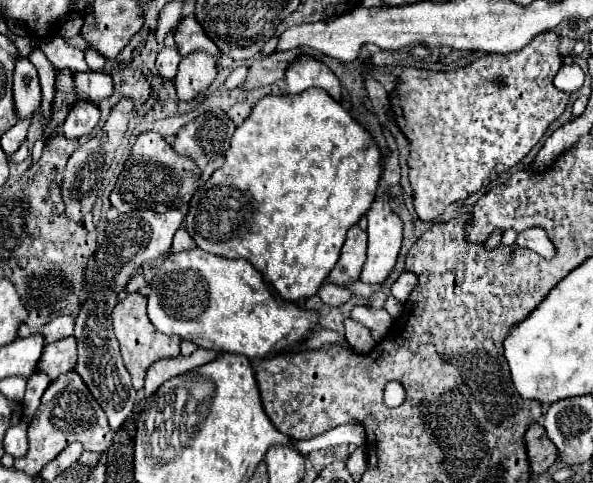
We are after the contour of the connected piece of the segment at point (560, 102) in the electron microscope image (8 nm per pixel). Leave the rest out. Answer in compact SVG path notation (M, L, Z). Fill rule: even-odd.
M547 31L547 33L541 33L537 35L527 47L523 47L521 51L517 53L509 53L509 55L485 55L485 57L479 57L475 59L473 63L469 63L467 67L461 67L461 69L455 69L455 71L429 71L429 69L415 69L415 67L407 67L401 75L399 75L399 87L389 95L389 103L391 103L391 109L395 113L395 119L397 119L397 125L399 129L405 133L407 141L411 143L411 155L409 155L409 181L411 181L411 187L413 187L413 203L415 203L415 211L419 215L419 219L423 221L433 221L437 219L445 207L449 203L455 203L455 201L461 201L461 199L467 199L469 195L477 193L479 189L487 187L489 183L493 183L501 173L509 171L511 167L515 167L537 143L539 139L543 137L543 133L547 131L547 127L565 111L565 105L569 101L569 93L565 91L559 91L555 85L553 85L553 77L557 75L561 67L561 53L559 53L559 35L553 33L553 31Z

